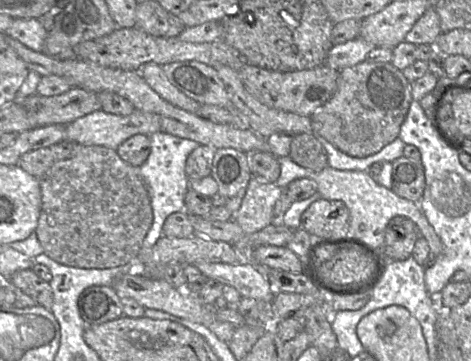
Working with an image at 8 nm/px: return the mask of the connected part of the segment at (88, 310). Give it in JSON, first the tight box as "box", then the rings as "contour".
{"box":[78,286,123,326],"contour":[[[91,286],[78,297],[78,310],[87,326],[100,325],[123,315],[121,297],[111,286]]]}

